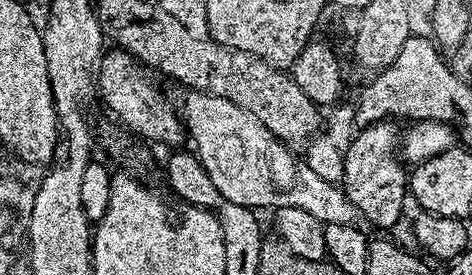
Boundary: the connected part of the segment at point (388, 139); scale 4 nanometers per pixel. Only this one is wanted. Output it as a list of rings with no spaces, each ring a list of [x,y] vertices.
[[[380,122],[364,127],[363,133],[351,145],[346,145],[343,158],[341,187],[347,203],[379,228],[393,227],[403,216],[403,203],[409,200],[409,172],[397,155],[397,134],[395,138],[393,125]]]

